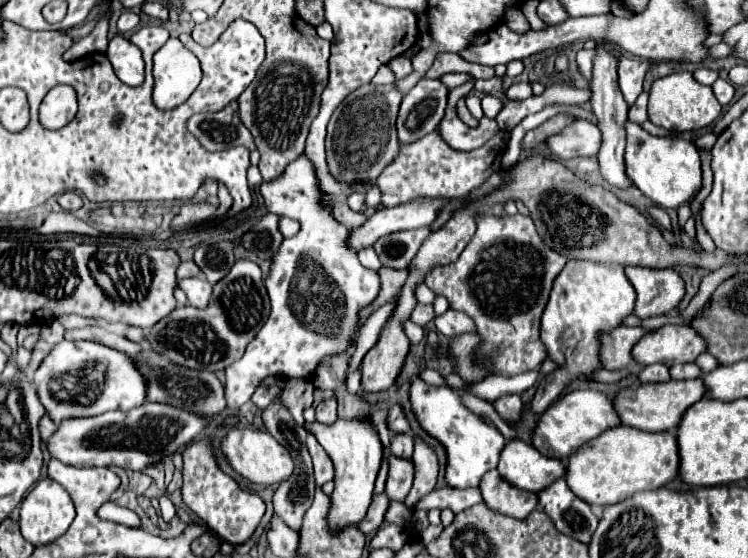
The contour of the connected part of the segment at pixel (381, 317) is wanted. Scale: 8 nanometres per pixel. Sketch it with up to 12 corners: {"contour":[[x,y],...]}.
{"contour":[[397,297],[376,310],[361,327],[347,378],[360,367],[392,315]]}

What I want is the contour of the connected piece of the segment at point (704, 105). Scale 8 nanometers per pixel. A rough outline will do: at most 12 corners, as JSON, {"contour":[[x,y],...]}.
{"contour":[[692,73],[656,79],[648,119],[666,131],[698,131],[722,113]]}

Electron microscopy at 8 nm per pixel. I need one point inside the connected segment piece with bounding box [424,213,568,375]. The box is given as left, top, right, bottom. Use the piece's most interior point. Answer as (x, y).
(502, 280)

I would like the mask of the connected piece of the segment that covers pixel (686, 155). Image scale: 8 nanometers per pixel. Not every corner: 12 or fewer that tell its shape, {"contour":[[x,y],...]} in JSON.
{"contour":[[626,121],[626,175],[654,205],[678,209],[702,189],[684,137]]}

